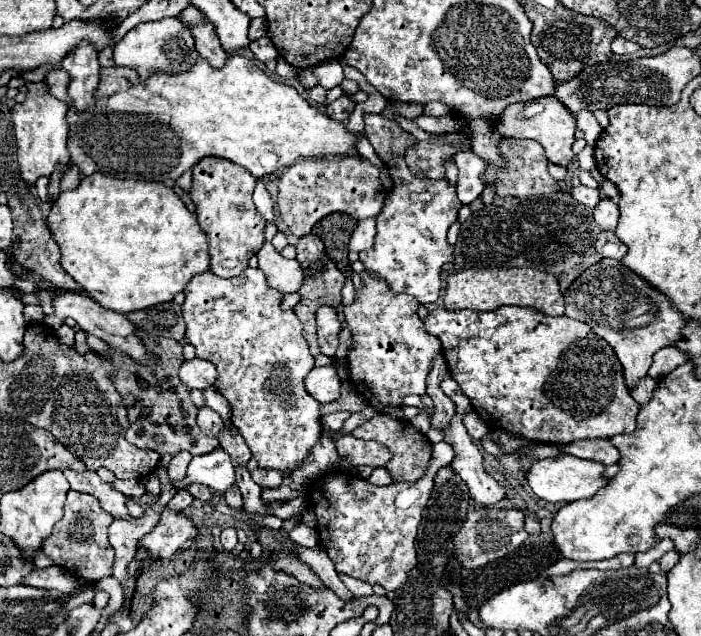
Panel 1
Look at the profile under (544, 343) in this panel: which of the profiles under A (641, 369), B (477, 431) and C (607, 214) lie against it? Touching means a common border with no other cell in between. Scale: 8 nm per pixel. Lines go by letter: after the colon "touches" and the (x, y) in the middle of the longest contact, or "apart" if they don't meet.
A: touches (604, 341)
B: touches (482, 420)
C: apart

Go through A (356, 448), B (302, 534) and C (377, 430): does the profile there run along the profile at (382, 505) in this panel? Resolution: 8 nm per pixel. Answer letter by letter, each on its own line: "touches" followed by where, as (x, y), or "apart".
A: touches (345, 471)
B: touches (318, 536)
C: touches (424, 474)

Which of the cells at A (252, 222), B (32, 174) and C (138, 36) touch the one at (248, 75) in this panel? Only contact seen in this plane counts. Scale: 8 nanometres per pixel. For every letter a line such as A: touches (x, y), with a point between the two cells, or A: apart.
A: touches (228, 161)
B: touches (65, 118)
C: touches (155, 71)

